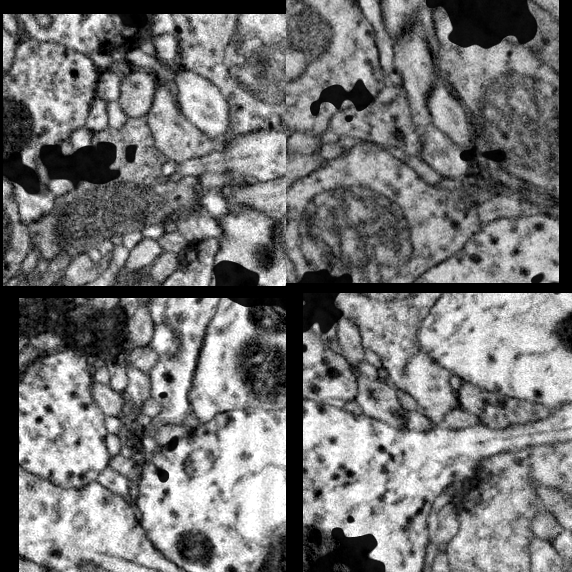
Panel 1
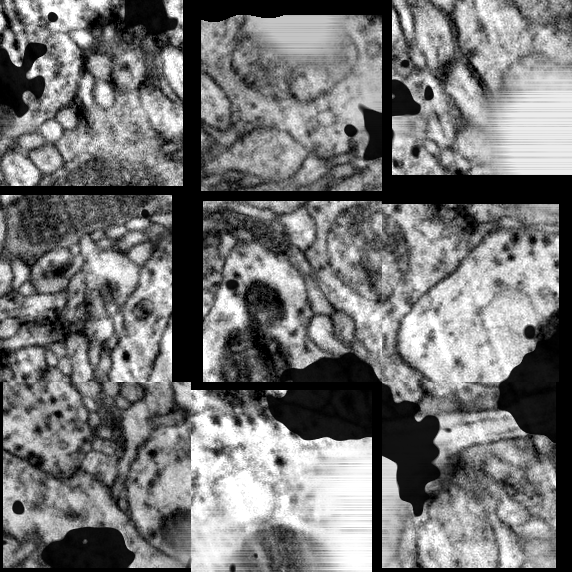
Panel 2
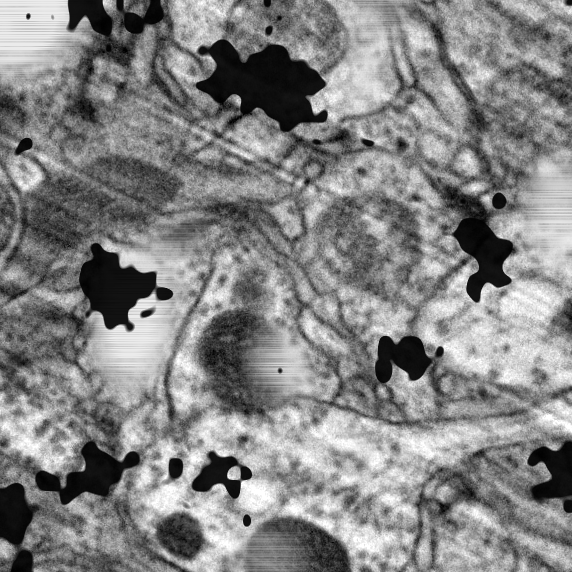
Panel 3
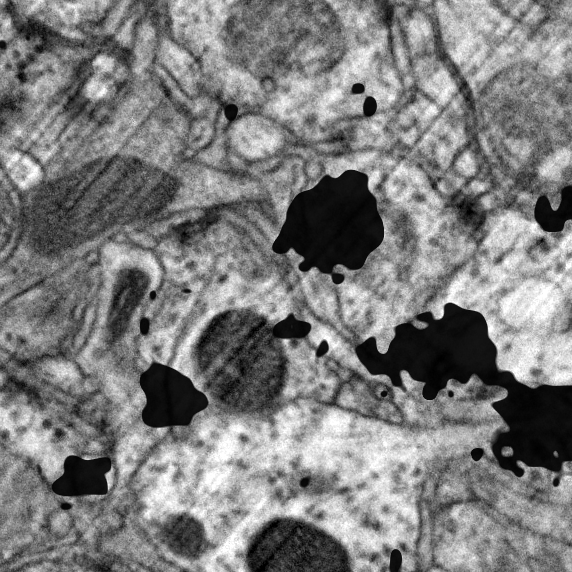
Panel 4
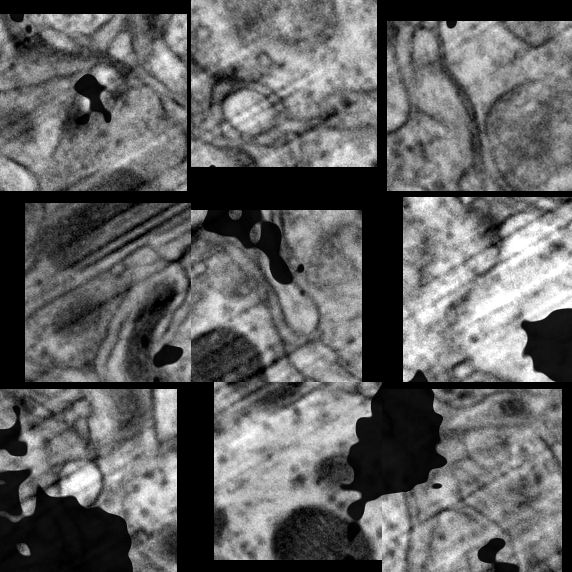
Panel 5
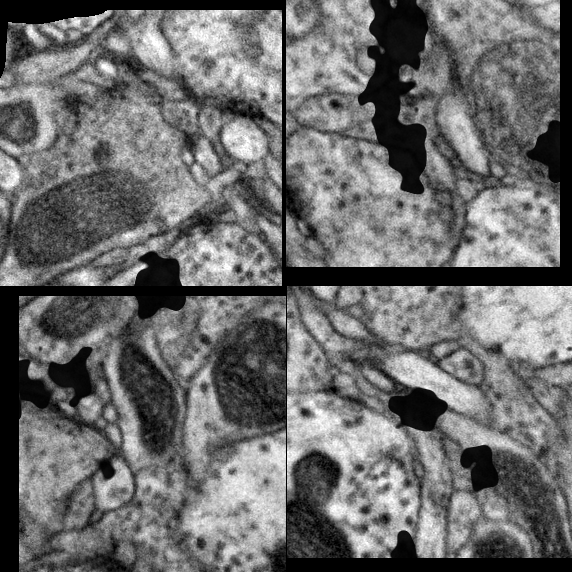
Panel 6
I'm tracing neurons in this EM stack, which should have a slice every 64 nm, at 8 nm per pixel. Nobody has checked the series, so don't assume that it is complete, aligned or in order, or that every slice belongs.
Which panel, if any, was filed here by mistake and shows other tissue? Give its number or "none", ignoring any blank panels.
none

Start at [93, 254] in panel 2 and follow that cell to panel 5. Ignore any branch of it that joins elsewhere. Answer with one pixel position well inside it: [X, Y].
[135, 370]

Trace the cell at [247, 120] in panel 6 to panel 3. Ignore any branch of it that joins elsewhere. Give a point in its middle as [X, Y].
[254, 138]

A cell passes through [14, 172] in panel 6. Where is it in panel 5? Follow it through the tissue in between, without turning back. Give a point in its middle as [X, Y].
[17, 183]

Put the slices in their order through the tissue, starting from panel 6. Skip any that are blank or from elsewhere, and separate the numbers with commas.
6, 5, 4, 3, 2, 1

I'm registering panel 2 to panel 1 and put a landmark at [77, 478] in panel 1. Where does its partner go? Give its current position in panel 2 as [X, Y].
[60, 462]

